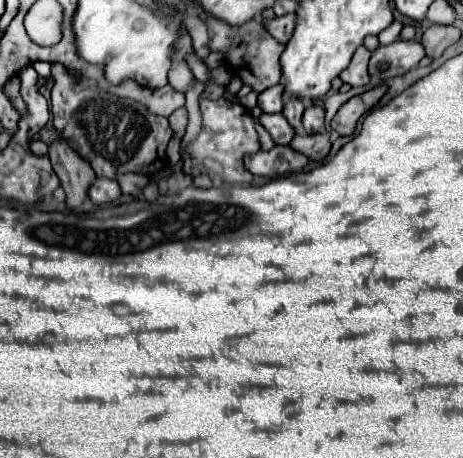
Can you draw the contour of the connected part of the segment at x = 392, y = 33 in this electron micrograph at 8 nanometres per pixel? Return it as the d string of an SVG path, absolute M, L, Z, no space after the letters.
M394 21L394 23L390 25L390 27L386 27L384 31L380 31L380 33L378 33L378 39L380 39L380 45L390 45L390 43L394 43L394 41L398 39L400 31L402 31L402 23Z

